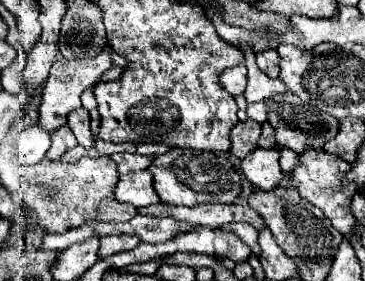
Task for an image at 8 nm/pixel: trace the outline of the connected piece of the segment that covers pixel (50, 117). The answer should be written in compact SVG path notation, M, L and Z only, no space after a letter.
M105 48L101 50L97 56L93 58L87 58L87 60L67 60L67 58L61 58L57 60L51 70L49 70L49 78L45 82L45 88L41 92L41 104L39 104L39 122L37 126L43 128L45 132L55 132L57 128L61 128L65 122L67 122L67 114L73 110L73 108L79 108L81 102L81 94L83 90L87 88L93 88L97 82L99 82L99 76L111 66L111 58L109 58L109 52L111 48Z

